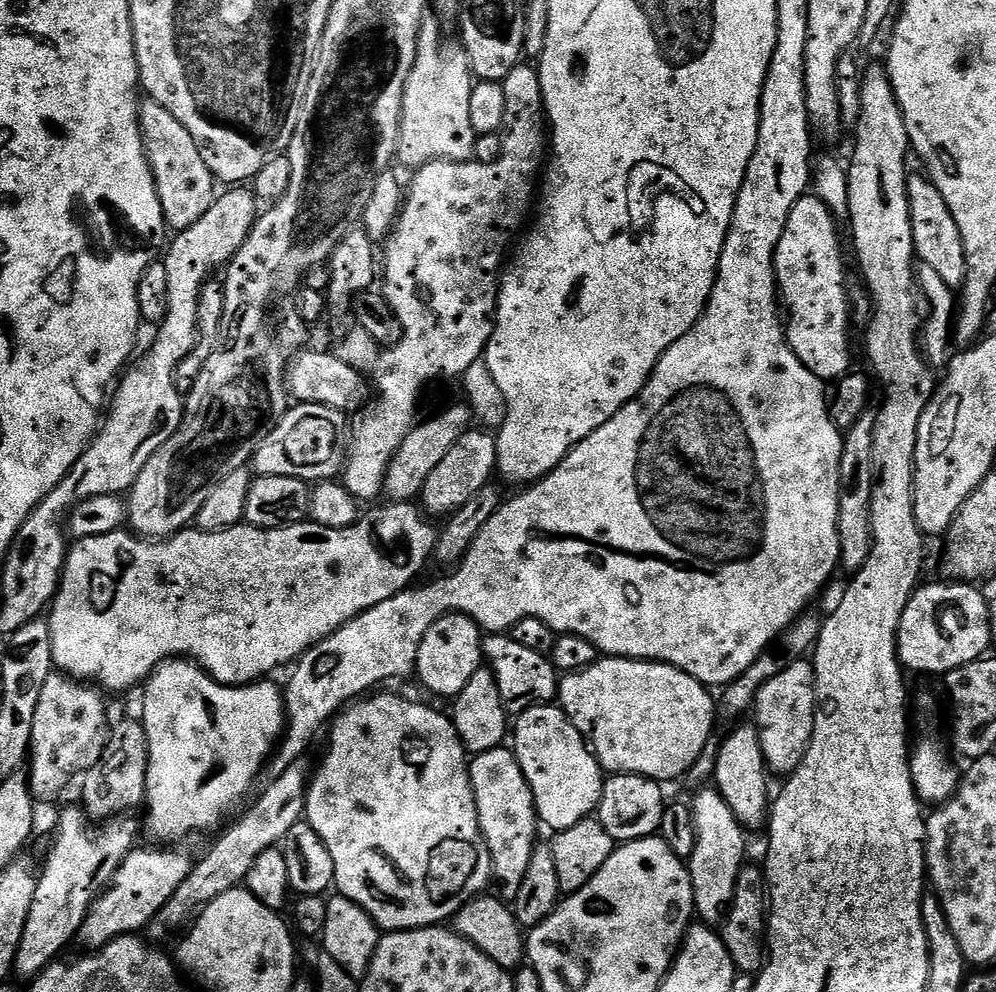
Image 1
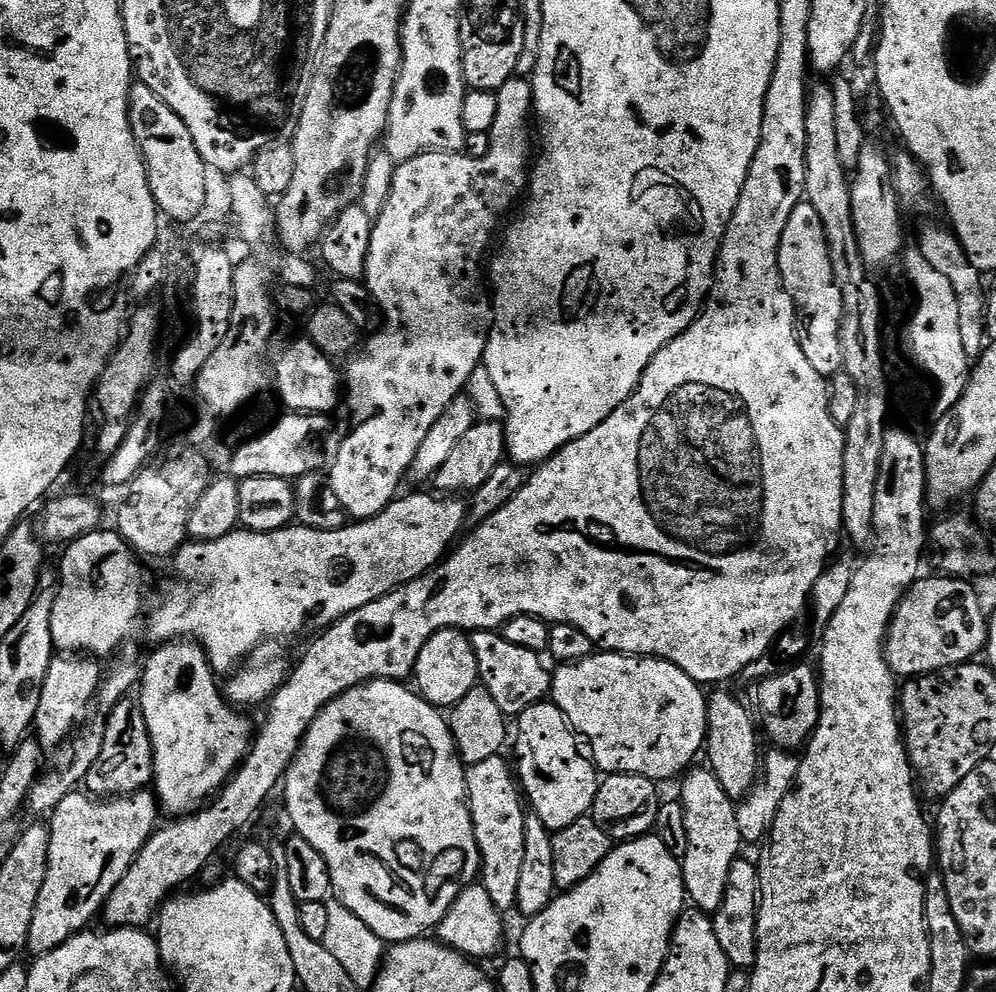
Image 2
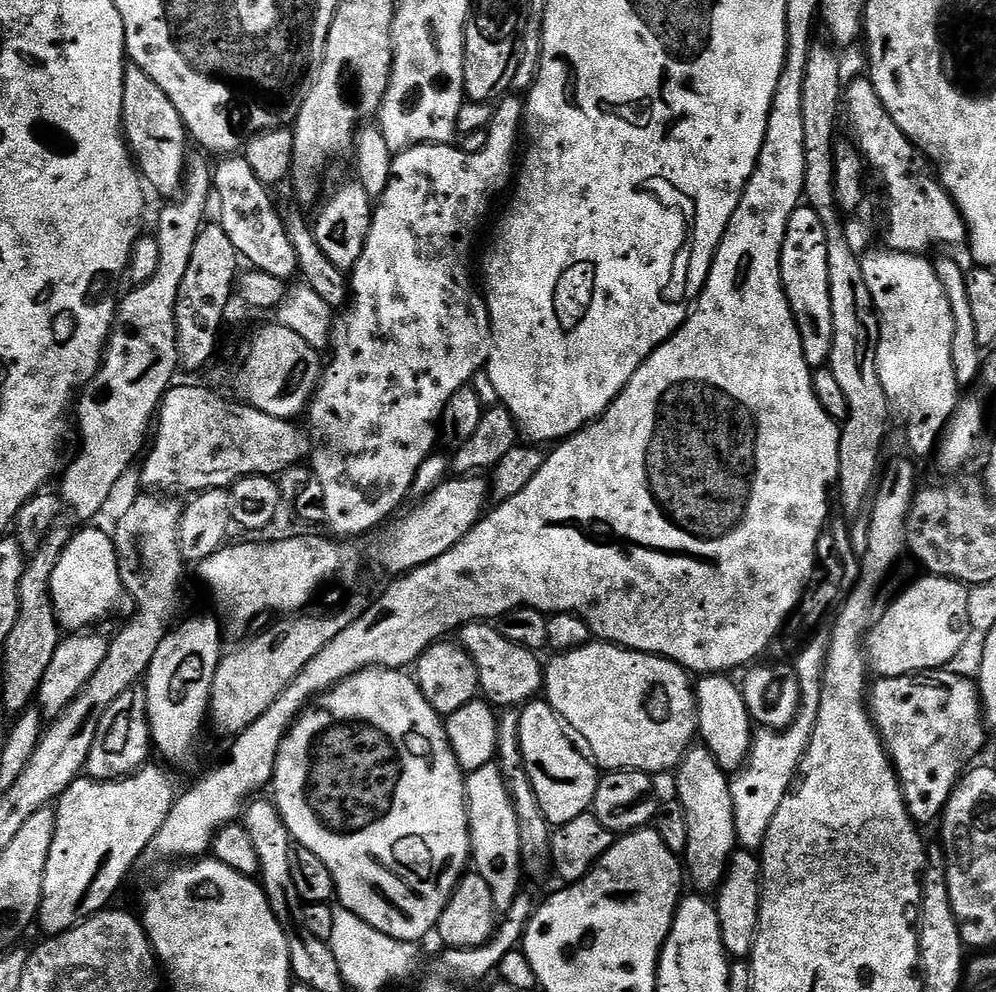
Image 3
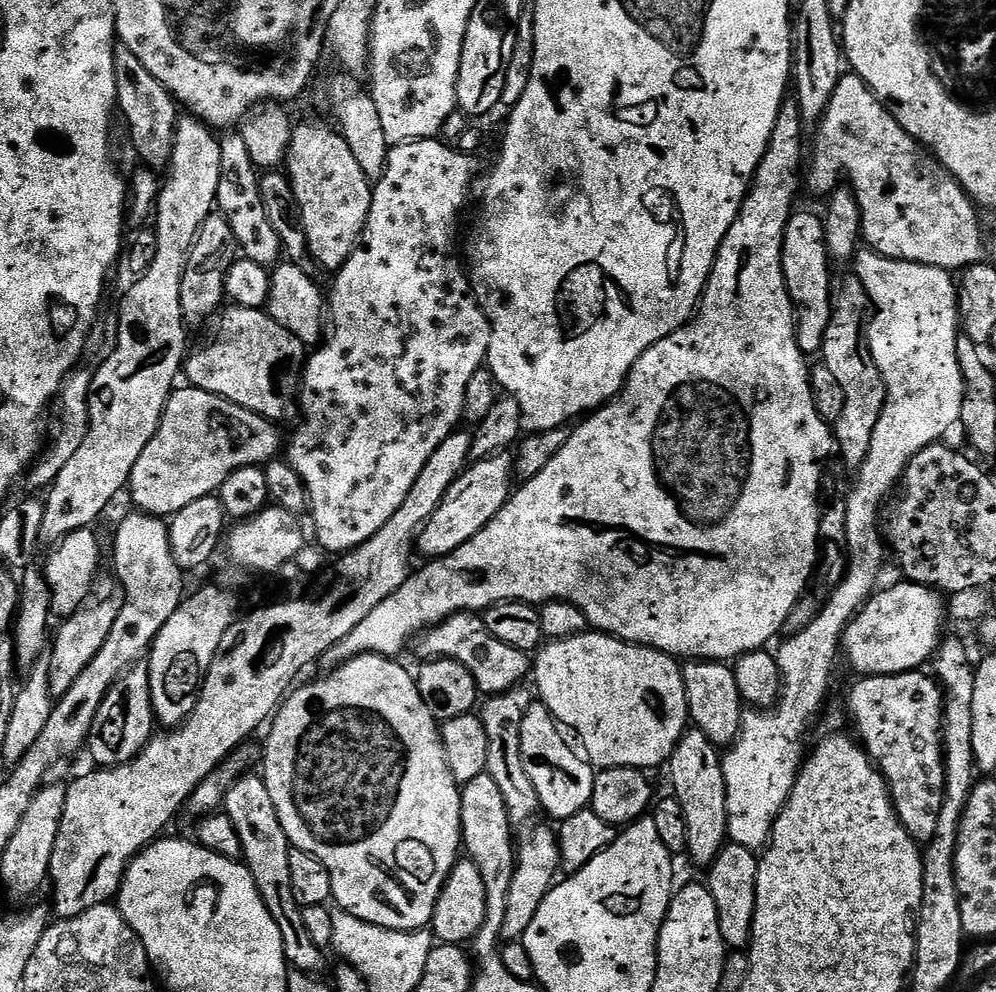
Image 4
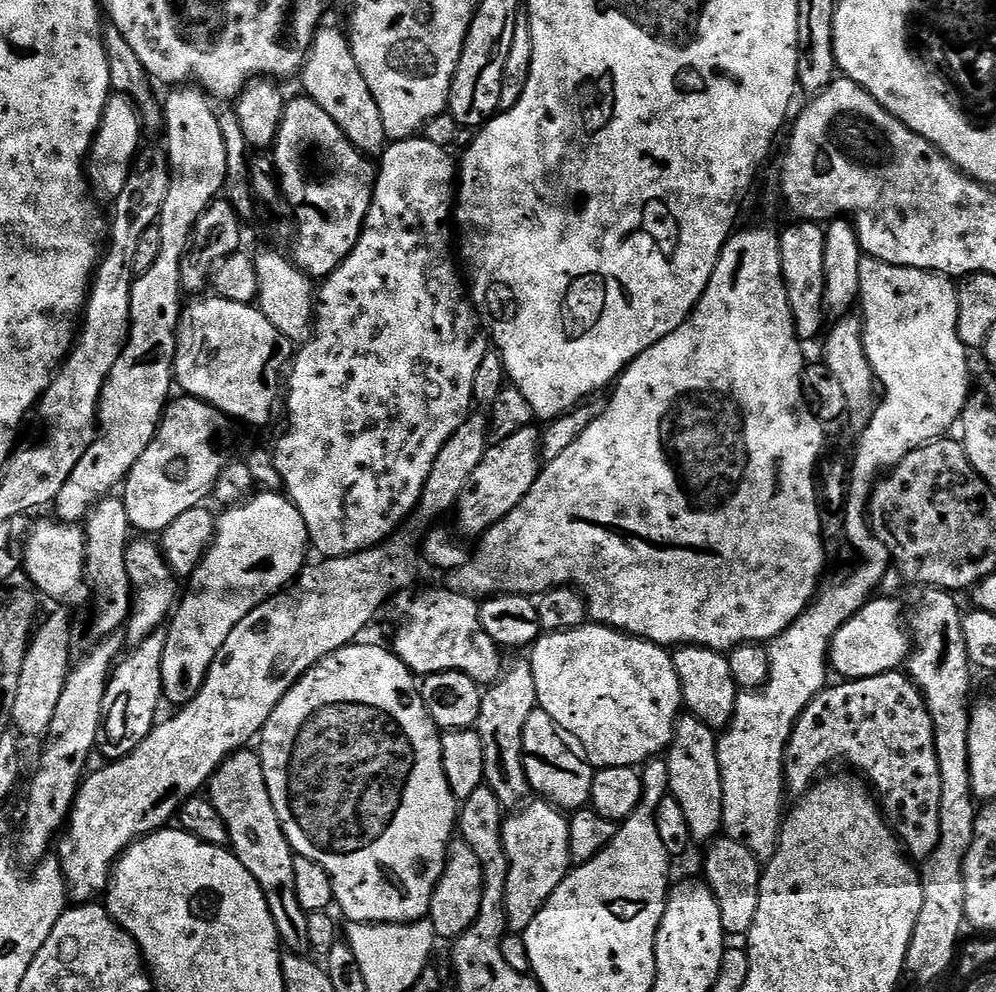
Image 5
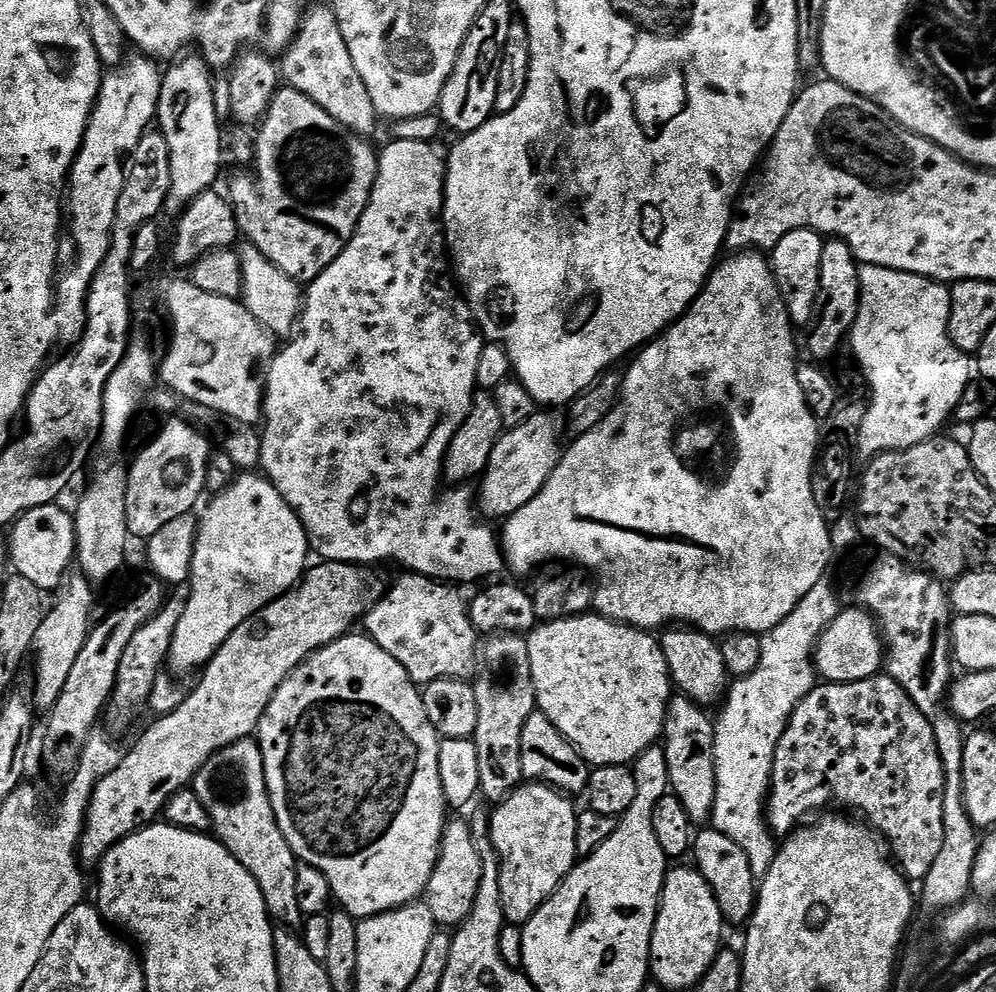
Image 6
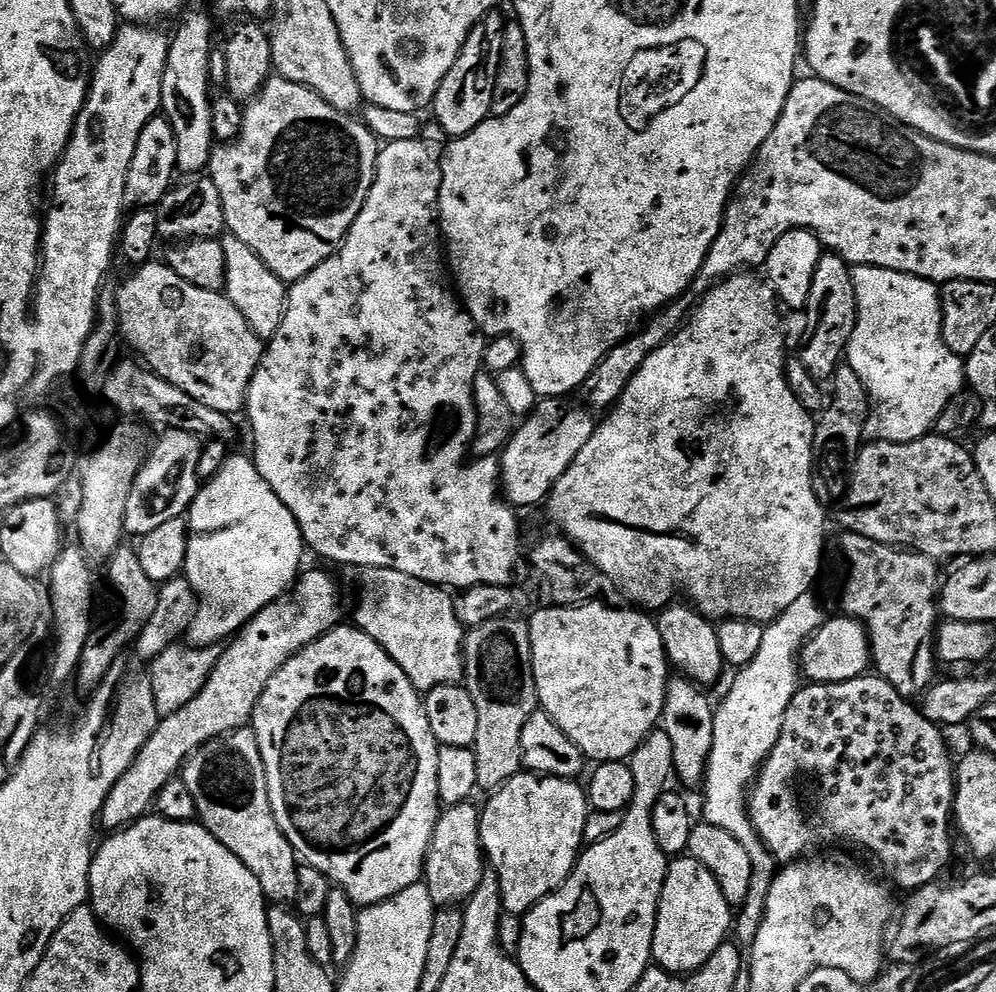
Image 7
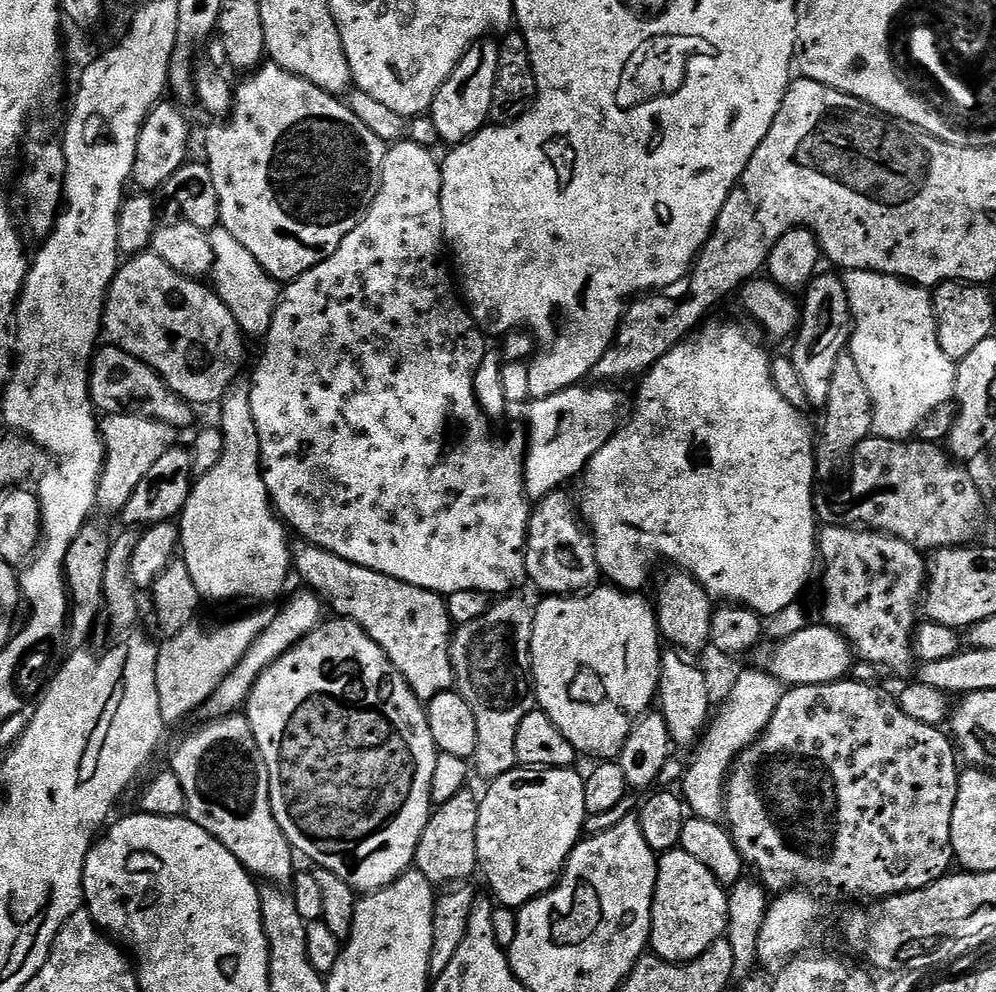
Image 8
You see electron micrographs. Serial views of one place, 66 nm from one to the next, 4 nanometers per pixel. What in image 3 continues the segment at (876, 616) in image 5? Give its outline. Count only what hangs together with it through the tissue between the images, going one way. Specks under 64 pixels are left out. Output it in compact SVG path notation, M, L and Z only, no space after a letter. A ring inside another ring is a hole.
M924 574L921 575L921 577L921 580L914 581L913 584L905 590L905 592L898 593L896 596L896 601L894 601L893 604L885 610L885 612L883 609L883 611L877 615L872 627L868 630L866 637L866 655L868 658L868 666L877 677L909 676L911 672L928 672L932 668L943 668L951 665L951 660L963 650L964 643L967 642L968 636L970 637L967 616L967 598L969 589L965 587L965 585L961 584L960 581L950 580L947 576L933 576L931 574Z

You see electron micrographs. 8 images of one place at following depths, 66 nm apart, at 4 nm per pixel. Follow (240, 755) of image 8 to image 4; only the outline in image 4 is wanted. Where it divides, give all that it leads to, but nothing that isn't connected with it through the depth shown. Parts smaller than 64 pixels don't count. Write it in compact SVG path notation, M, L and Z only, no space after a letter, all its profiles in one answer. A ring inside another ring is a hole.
M245 774L232 785L224 799L223 811L230 822L234 822L234 830L238 830L238 838L244 851L242 860L248 865L262 894L262 902L266 902L270 918L278 922L284 956L289 965L298 972L320 974L324 968L326 952L325 949L314 946L306 925L302 922L302 908L298 898L294 898L294 889L290 883L290 845L286 830L282 830L282 822L278 822L278 810L274 810L274 801L270 798L270 790L266 790L263 775L252 775Z

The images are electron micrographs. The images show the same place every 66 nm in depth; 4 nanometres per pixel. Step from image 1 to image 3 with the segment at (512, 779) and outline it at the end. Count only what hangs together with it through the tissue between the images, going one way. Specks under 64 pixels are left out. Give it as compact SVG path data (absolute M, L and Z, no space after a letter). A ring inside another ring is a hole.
M493 762L482 766L482 770L467 773L464 797L468 799L471 863L474 865L474 871L486 878L486 886L490 886L490 898L496 911L503 914L510 910L510 906L514 906L514 898L522 894L522 861L518 838L518 814L514 814L514 802L506 790L506 782L500 773L499 764Z

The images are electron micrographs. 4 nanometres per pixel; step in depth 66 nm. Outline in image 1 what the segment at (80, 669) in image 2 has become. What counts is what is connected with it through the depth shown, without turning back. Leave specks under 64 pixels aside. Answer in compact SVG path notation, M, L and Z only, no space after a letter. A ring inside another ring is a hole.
M59 670L46 678L38 706L34 710L34 730L30 734L28 751L28 782L37 801L58 799L76 775L77 779L89 765L98 762L110 731L110 719L104 709L103 698L99 687L74 680Z

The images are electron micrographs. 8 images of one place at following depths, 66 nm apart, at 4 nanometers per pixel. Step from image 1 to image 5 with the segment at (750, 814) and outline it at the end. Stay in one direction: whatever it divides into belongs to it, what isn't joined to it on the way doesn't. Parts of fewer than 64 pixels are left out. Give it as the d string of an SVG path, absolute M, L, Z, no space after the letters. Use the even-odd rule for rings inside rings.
M686 644L677 647L671 658L678 674L683 707L713 730L727 728L732 721L738 695L738 685L734 674L730 674L727 655L712 648L702 648L699 644Z

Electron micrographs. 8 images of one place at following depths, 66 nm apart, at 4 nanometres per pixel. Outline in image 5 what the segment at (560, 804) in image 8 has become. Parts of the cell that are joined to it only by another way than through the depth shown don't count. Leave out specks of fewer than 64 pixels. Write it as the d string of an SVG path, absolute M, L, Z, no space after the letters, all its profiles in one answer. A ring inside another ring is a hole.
M543 798L525 803L505 819L502 842L508 859L506 918L509 933L523 934L530 922L538 918L538 910L546 906L550 894L568 877L572 864L568 821L569 817L561 809Z

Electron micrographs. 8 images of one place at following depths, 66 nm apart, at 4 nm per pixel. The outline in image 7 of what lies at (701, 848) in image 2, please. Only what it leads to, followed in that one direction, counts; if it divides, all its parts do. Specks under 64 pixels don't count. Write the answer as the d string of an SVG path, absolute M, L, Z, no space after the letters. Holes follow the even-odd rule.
M681 674L669 679L666 702L660 715L662 730L674 746L672 771L675 779L681 780L688 788L696 789L703 785L710 758L710 746L714 746L714 704L713 701L708 701L704 692L707 691L702 690L701 685Z

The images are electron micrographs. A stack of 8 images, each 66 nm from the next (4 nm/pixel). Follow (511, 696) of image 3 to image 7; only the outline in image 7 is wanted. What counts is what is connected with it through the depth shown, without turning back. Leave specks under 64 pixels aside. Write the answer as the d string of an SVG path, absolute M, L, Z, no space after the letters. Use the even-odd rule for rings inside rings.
M366 568L359 573L360 601L356 604L355 627L364 631L378 646L390 654L398 666L410 678L417 692L427 694L434 686L443 684L460 684L464 679L464 638L466 628L456 617L456 601L451 591L439 584L427 584L410 574L402 574L402 570L386 570L385 568Z

